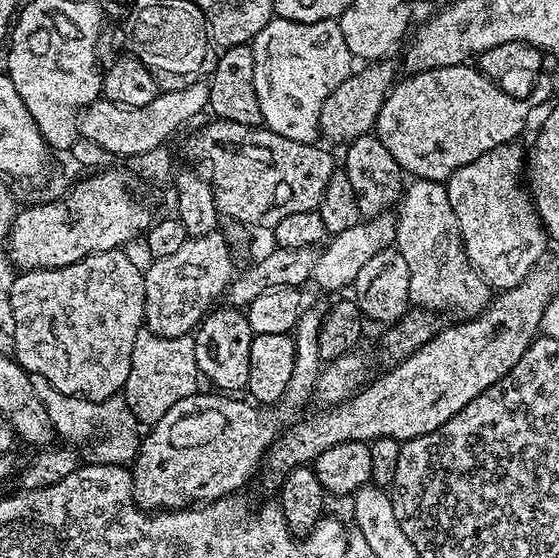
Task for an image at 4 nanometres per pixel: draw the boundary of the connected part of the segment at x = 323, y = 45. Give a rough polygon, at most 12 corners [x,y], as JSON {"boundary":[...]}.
{"boundary":[[272,18],[255,36],[263,124],[320,139],[353,71],[338,19]]}

